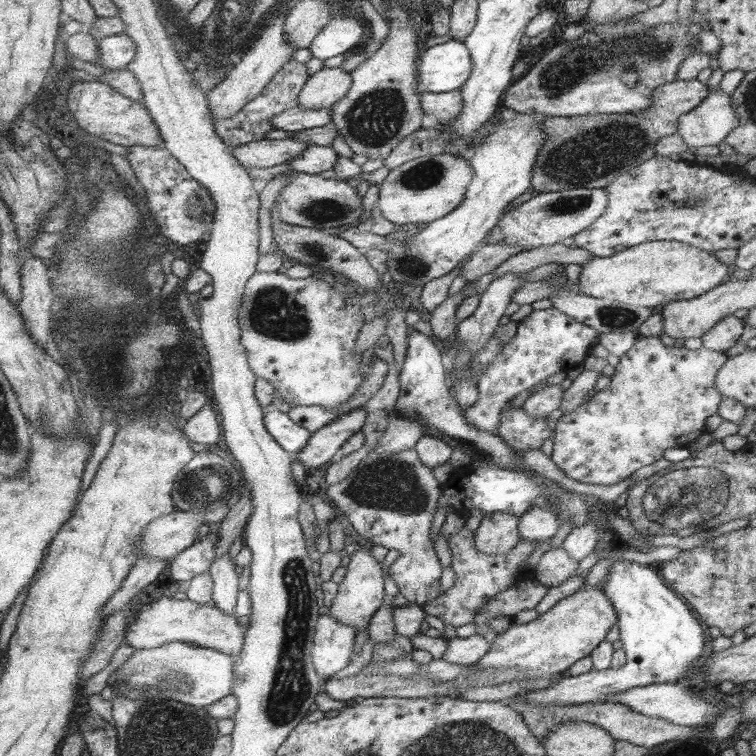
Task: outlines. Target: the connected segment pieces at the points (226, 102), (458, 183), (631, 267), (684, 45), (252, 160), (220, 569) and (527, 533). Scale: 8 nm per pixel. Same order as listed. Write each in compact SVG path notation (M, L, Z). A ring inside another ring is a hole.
M280 15L274 19L272 24L262 30L262 34L256 37L252 46L248 48L246 54L241 55L240 61L231 66L226 76L216 83L215 87L206 92L209 101L210 114L213 120L232 118L243 110L251 100L262 94L266 86L275 78L279 70L292 59L297 51L291 44L290 36L284 32L286 15Z
M452 151L419 156L389 171L379 184L376 206L381 215L394 224L424 225L450 215L466 198L467 188L474 178L475 171L470 160Z
M678 241L642 243L614 256L593 258L581 267L578 287L585 296L652 309L678 300L699 298L725 283L733 269L714 253Z
M692 9L690 17L680 17L677 13L677 22L643 25L636 17L619 20L616 23L603 24L585 33L576 40L562 40L550 52L534 64L528 73L522 75L508 88L504 95L504 106L512 108L520 114L544 114L545 116L588 116L611 115L622 113L638 113L644 111L652 104L652 92L663 84L678 79L680 66L688 56L694 54L693 44L698 42L700 31L704 27L710 28L710 20L706 13ZM629 70L637 70L641 81L630 88L623 82L623 76Z
M289 137L287 139L260 139L252 141L251 143L241 144L238 147L231 149L234 153L236 160L246 168L272 168L276 164L288 163L292 157L295 157L299 152L303 152L304 147L310 144L305 144L301 140L294 140Z
M228 552L215 558L209 573L213 582L211 604L222 609L224 613L234 615L238 602L238 574L236 564L228 557Z
M532 506L519 517L519 533L522 540L546 542L557 533L560 523L555 507Z

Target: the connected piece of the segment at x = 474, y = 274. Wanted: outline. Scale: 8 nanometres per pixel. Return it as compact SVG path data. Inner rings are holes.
M485 244L480 252L476 252L471 260L462 265L460 275L467 283L476 281L485 274L494 271L500 264L504 264L510 256L530 249L526 247L512 247L509 244Z

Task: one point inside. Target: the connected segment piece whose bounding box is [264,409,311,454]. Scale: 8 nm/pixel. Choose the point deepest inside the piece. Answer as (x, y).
(294, 438)

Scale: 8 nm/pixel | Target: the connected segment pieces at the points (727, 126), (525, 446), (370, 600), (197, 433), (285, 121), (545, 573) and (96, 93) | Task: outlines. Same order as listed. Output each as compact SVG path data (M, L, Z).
M718 90L688 114L680 116L677 133L691 148L718 146L739 124L731 95Z
M508 405L496 430L497 435L503 437L514 450L522 453L540 449L543 442L552 437L553 432L551 422L545 421L547 416L532 418L523 410L522 407L514 409Z
M365 545L358 551L350 552L350 563L346 568L347 574L342 582L339 582L338 593L332 600L327 614L342 624L353 626L356 632L360 632L366 628L366 624L384 602L384 572L379 561L375 559L374 552Z
M210 404L202 407L183 425L183 433L198 444L216 445L222 442L221 432L218 412Z
M296 106L289 108L280 115L276 115L271 120L276 130L288 130L288 132L300 132L309 128L322 127L331 121L329 108L320 110L308 110Z
M552 548L541 556L535 568L534 579L548 589L558 586L576 573L578 562L562 548Z
M79 81L67 93L67 108L72 118L86 134L98 136L120 146L163 146L162 133L142 102L116 92L111 85L100 81Z

